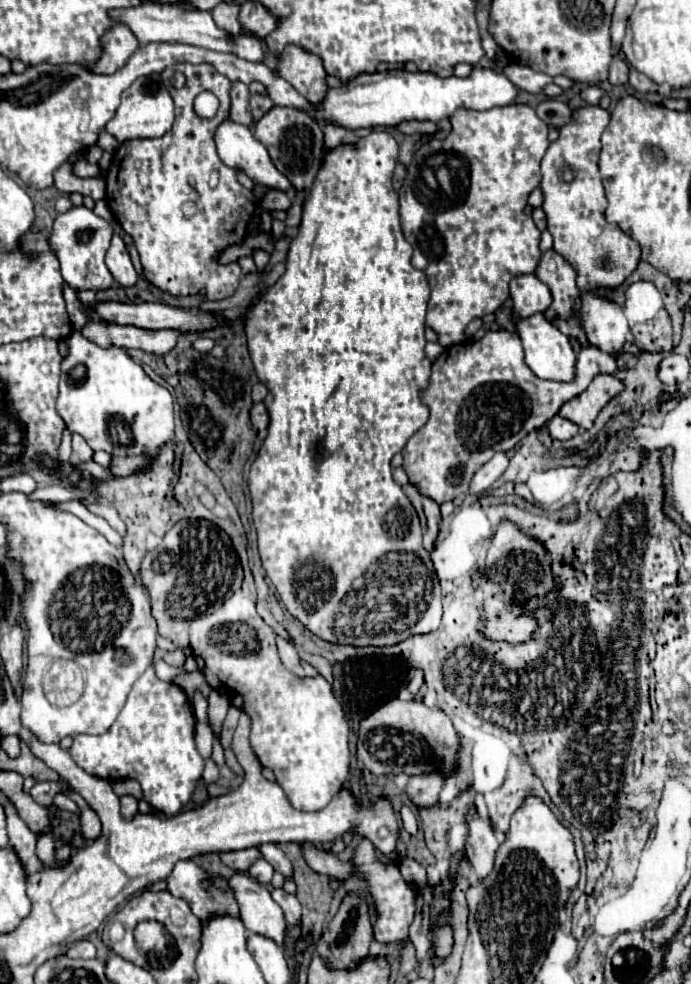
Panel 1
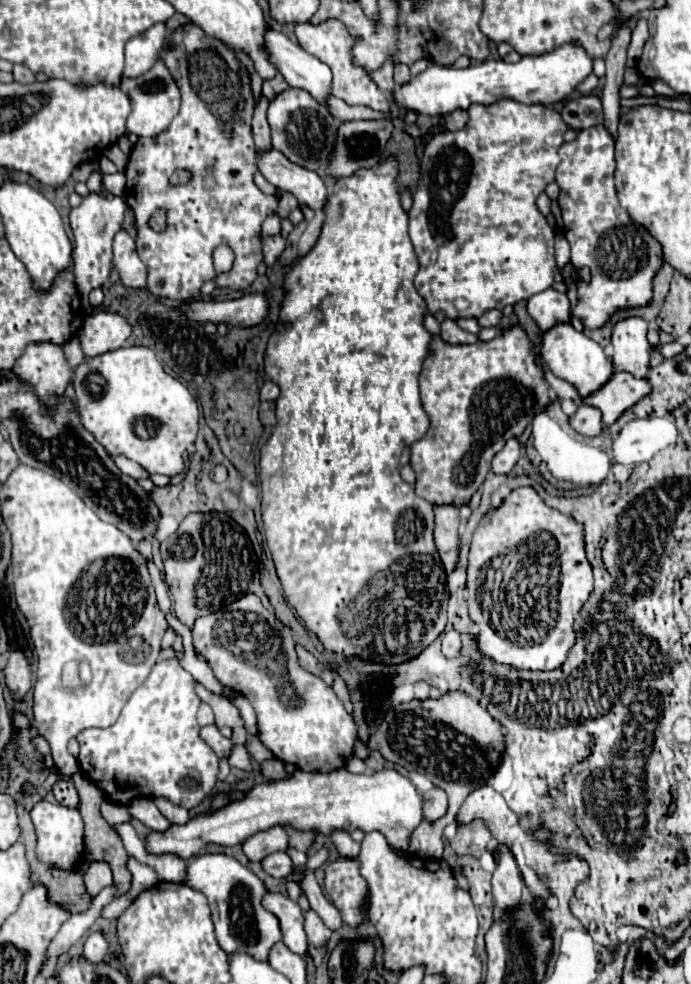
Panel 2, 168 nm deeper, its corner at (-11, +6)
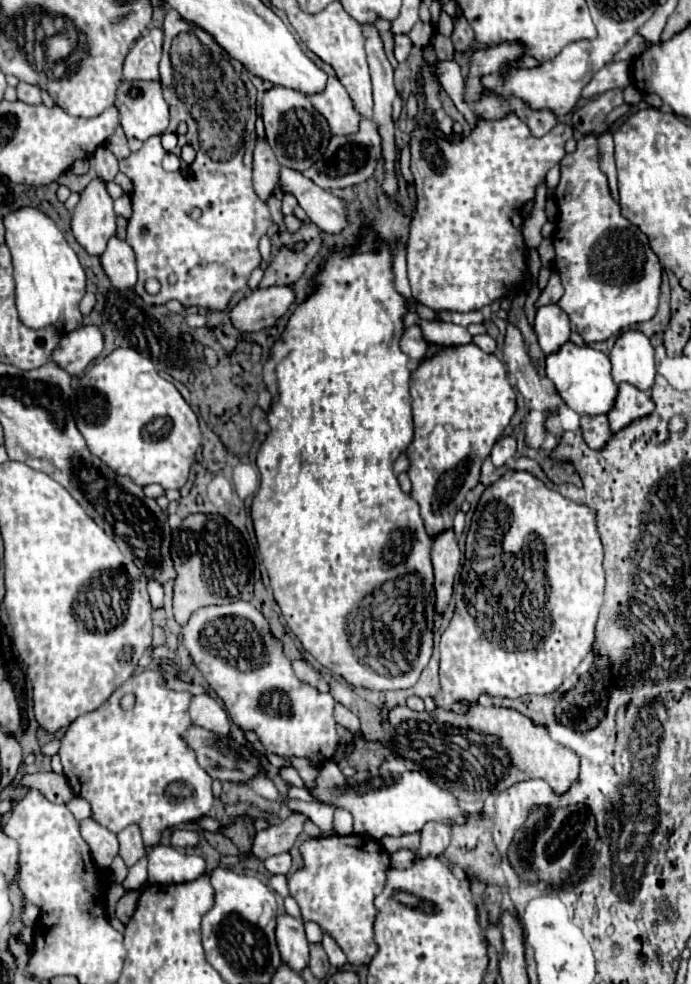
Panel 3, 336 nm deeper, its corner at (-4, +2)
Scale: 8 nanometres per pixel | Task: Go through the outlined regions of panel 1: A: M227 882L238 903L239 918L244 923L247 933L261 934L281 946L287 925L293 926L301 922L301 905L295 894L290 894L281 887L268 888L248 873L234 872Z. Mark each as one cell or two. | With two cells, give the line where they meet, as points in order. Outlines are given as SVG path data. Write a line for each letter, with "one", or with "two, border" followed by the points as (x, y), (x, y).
A: two, border (270, 888), (270, 897), (281, 909), (287, 924)

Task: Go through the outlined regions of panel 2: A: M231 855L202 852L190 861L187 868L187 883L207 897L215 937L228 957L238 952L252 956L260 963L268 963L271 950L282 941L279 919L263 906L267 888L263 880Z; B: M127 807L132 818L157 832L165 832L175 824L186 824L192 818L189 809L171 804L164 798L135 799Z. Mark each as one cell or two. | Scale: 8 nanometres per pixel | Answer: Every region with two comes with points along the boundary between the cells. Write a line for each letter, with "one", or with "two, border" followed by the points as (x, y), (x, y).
A: one
B: two, border (152, 798), (156, 807), (172, 824)

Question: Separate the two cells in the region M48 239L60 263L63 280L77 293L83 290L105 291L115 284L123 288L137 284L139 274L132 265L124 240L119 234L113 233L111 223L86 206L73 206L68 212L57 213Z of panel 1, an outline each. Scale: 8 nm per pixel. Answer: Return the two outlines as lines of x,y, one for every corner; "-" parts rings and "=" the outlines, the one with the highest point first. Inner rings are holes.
84,205
73,206
68,212
57,213
53,219
53,229
49,233
52,252
60,263
60,273
77,293
86,290
105,291
115,285
114,276
105,262
113,235
111,223
103,220
=
113,233
105,262
117,285
124,288
137,284
139,274
134,269
128,249
119,234

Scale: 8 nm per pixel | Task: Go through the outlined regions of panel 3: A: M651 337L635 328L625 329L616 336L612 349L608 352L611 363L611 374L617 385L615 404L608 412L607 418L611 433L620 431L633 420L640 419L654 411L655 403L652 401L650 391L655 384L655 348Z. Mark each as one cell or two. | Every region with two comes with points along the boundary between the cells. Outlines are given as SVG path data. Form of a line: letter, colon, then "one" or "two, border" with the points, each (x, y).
A: two, border (617, 385), (621, 382), (627, 382), (649, 392)

